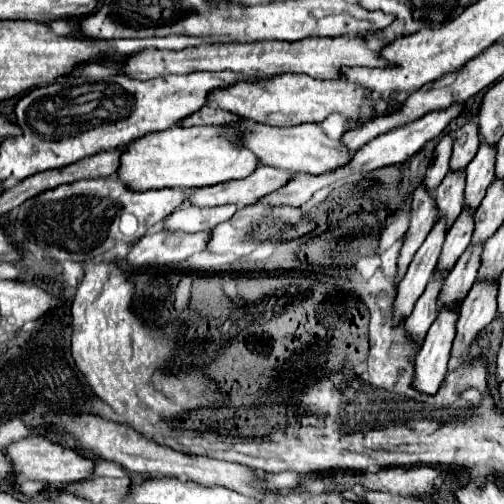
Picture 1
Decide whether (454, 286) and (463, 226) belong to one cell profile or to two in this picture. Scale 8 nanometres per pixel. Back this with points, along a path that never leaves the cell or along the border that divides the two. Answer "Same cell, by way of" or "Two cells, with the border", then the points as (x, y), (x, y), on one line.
Two cells, with the border (447, 272), (454, 268), (461, 254), (473, 242)

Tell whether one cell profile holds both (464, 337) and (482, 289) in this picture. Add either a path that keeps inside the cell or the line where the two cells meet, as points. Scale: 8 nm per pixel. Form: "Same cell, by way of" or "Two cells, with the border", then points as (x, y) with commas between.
Same cell, by way of (477, 311)

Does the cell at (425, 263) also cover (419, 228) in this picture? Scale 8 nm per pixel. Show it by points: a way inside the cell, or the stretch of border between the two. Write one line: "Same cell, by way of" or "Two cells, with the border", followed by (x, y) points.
Two cells, with the border (397, 284), (405, 276), (406, 269), (409, 267), (414, 253), (417, 252), (420, 245), (425, 241), (427, 234), (435, 225), (438, 217)

